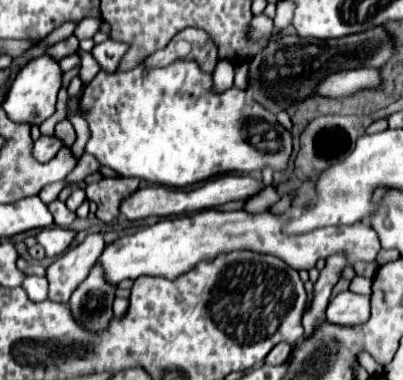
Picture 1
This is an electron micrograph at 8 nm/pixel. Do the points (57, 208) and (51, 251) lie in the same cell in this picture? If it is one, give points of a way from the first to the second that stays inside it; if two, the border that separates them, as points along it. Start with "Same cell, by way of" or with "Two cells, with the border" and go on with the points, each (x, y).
Two cells, with the border (53, 226), (70, 228)

